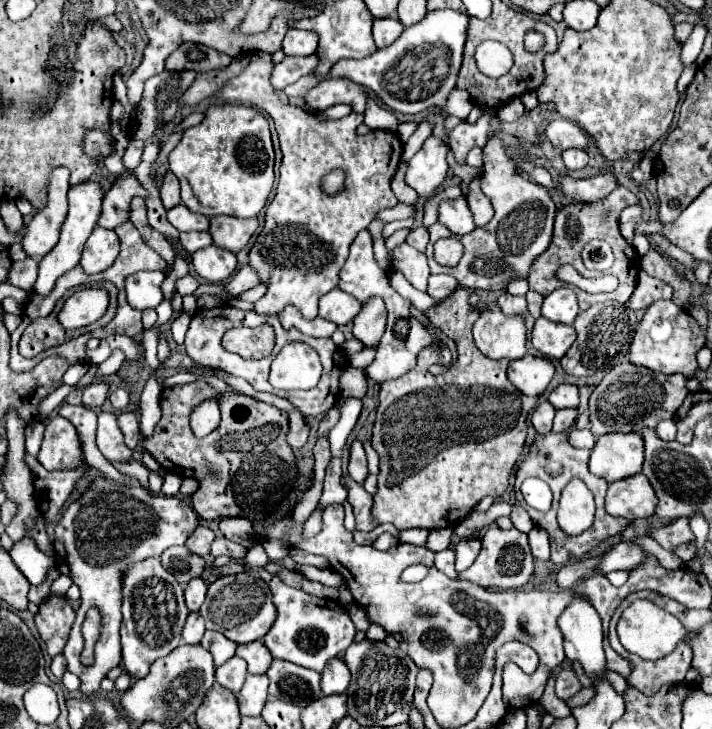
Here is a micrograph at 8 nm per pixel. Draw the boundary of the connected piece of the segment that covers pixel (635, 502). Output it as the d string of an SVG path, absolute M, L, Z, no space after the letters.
M634 474L632 478L622 478L608 486L606 512L628 520L648 518L654 514L656 502L658 500L648 478L644 478L644 474Z

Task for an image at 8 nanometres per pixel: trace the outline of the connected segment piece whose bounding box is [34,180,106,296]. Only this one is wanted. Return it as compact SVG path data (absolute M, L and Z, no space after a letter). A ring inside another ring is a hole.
M80 182L80 184L74 184L70 186L68 190L68 202L70 202L70 208L68 208L68 216L62 224L62 230L60 230L60 240L58 244L38 262L40 266L40 272L38 272L38 280L34 284L34 290L36 294L40 296L46 296L52 288L54 288L54 282L58 280L58 276L62 276L64 272L68 272L70 268L74 268L78 262L80 262L80 254L82 254L82 248L84 248L84 242L88 240L88 236L92 234L98 218L100 218L100 204L104 200L104 194L106 190L98 184L98 182Z

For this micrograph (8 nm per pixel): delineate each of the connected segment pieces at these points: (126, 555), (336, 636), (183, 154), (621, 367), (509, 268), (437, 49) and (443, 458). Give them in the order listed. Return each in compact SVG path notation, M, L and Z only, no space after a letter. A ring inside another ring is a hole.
M96 476L90 484L90 488L80 496L80 500L76 500L74 504L70 504L64 512L62 518L56 524L56 538L54 538L54 552L56 552L56 566L60 570L64 570L66 574L66 564L68 564L68 576L72 578L74 584L78 584L80 592L82 592L82 604L76 612L76 622L72 626L68 644L64 648L64 658L68 662L68 670L72 674L76 674L82 680L82 692L84 694L94 694L100 688L100 680L108 674L108 670L116 668L122 660L120 654L120 574L124 574L124 566L132 566L132 562L142 562L144 558L152 558L152 556L160 556L166 548L170 546L182 546L188 536L198 528L200 518L196 516L196 512L188 506L186 500L176 498L176 496L156 496L150 494L144 488L134 488L134 486L124 486L112 480L106 480L104 476ZM90 608L98 608L98 612L102 614L102 622L100 622L100 638L96 642L96 650L94 650L94 664L92 666L82 666L78 662L82 646L80 646L80 626L84 622L84 616Z
M256 544L256 546L252 546L248 550L248 554L246 554L246 566L248 568L246 570L248 572L256 572L258 570L260 578L270 586L272 596L274 596L274 606L278 610L278 618L276 618L274 626L264 636L266 648L272 652L274 658L288 660L288 662L294 662L298 666L322 672L326 662L332 656L344 652L354 640L356 628L354 628L348 612L338 602L316 598L316 596L306 594L304 590L286 586L278 576L268 574L258 564L266 564L266 552L264 552L262 544Z
M212 104L204 112L204 120L182 134L182 140L168 156L170 172L180 180L182 202L208 218L228 214L236 218L256 218L264 208L274 184L274 150L268 130L268 120L252 106L242 104Z
M632 362L618 364L604 376L590 396L590 430L596 436L602 436L608 432L642 432L646 428L656 428L662 420L672 418L676 408L688 396L686 382L688 378L682 374L664 376Z
M492 136L484 146L484 176L480 178L482 192L490 198L494 206L494 218L486 226L478 226L474 232L460 236L464 254L458 266L442 268L434 262L432 244L438 238L448 238L450 230L442 224L432 224L428 228L429 242L425 255L432 274L450 274L460 286L470 290L504 290L512 278L526 278L532 260L542 254L552 238L552 224L556 216L556 204L552 202L544 186L524 180L516 172L516 162L510 160L502 148L500 138Z
M450 8L432 10L414 26L404 28L402 36L388 48L380 48L362 60L340 60L332 66L332 78L352 78L372 90L390 110L418 114L440 106L456 84L464 42L468 38L468 14Z
M456 290L450 300L424 310L426 318L458 342L458 360L444 374L432 376L428 370L410 370L398 380L384 382L380 388L380 404L376 408L374 438L390 440L388 446L378 446L380 474L378 494L374 496L372 516L376 524L390 522L398 530L406 528L454 528L484 496L502 496L508 488L508 476L518 460L526 440L526 420L538 398L526 396L507 377L508 360L490 360L476 350L472 338L472 324L476 322L476 310L468 306L468 290Z

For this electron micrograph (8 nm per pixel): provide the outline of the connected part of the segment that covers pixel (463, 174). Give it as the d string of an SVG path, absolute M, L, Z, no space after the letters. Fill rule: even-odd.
M452 150L448 152L448 164L450 164L450 170L460 178L462 195L467 198L469 193L469 184L472 180L476 180L478 176L482 176L482 168L472 168L472 166L468 166L468 164L458 166L458 164L454 162L454 154L452 154Z

